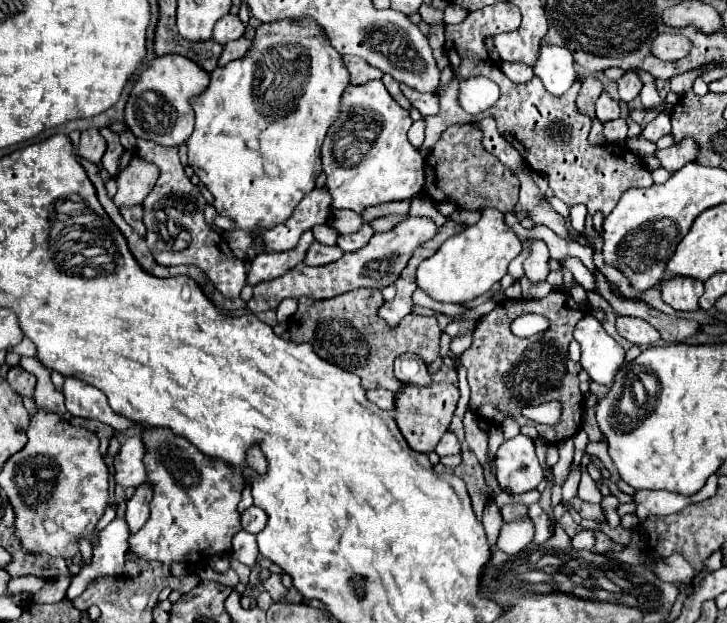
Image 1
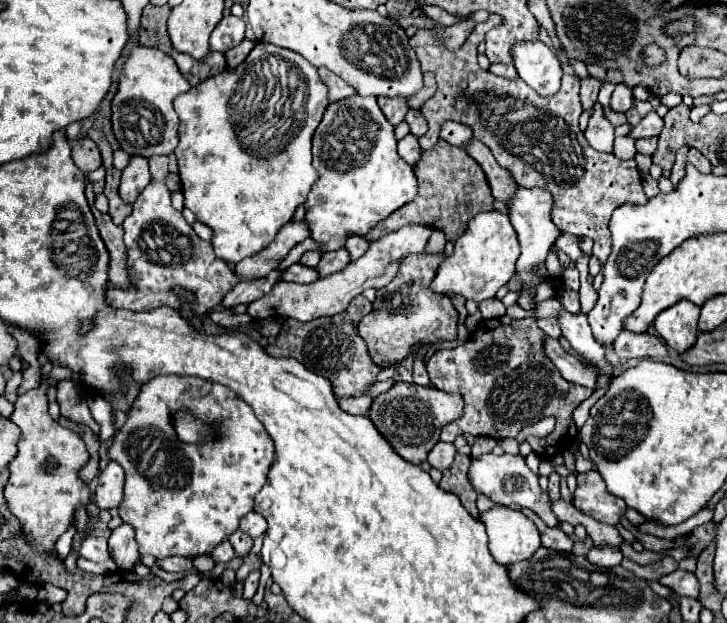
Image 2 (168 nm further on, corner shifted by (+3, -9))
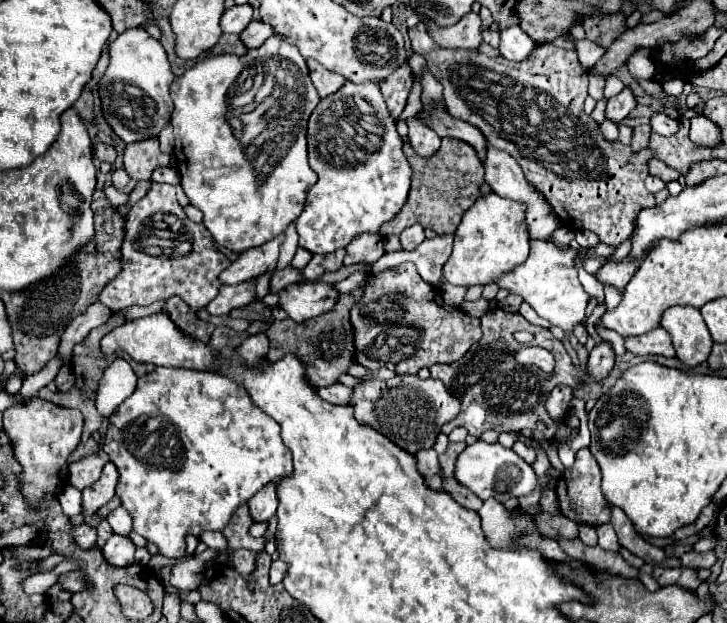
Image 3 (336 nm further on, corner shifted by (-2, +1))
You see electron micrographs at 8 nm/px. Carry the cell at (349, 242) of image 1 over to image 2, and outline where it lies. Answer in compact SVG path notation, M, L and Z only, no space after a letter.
M345 248L329 252L329 254L323 254L321 260L319 260L319 264L317 264L319 278L325 278L329 274L335 274L335 272L343 270L347 264L349 264L349 252Z

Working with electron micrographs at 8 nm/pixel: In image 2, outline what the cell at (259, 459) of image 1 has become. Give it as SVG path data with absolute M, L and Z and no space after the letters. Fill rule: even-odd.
M157 376L145 382L127 412L127 422L113 436L109 448L109 460L121 464L125 470L125 490L123 502L119 504L119 516L123 522L133 526L139 554L151 554L153 558L195 558L211 552L219 542L227 540L239 528L239 520L253 510L255 494L267 482L273 452L273 440L255 418L251 406L229 388L195 376ZM177 412L195 414L195 418L217 428L219 434L215 440L201 444L181 442L173 426L173 416Z

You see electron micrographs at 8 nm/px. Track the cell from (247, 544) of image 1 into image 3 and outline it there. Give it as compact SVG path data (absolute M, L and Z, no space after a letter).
M204 532L200 538L208 544L208 548L214 548L214 550L226 550L228 548L228 540L222 532Z

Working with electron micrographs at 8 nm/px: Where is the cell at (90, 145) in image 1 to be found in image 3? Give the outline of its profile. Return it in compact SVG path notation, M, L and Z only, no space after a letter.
M104 142L94 144L92 154L94 154L94 158L98 158L100 162L110 162L110 164L112 164L112 162L114 162L114 158L116 158L116 150L114 150L114 146L104 144Z

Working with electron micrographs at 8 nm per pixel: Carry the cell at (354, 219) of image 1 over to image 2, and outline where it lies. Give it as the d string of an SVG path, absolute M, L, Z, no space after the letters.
M353 236L353 238L349 238L349 240L347 240L345 248L349 250L349 254L351 254L351 260L357 260L357 258L361 258L361 256L367 252L367 248L369 248L369 242L367 242L365 238L357 238L357 236Z

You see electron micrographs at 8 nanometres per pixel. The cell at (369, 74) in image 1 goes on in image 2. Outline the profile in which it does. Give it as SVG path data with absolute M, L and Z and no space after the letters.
M319 68L317 72L319 72L321 82L327 86L329 102L337 102L337 100L343 100L343 98L347 98L347 96L353 96L353 94L355 94L355 90L353 90L349 84L341 82L341 78L337 78L335 74L329 74L329 70Z

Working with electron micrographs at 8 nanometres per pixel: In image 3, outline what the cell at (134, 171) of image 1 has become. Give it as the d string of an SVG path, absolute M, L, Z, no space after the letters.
M156 138L134 142L134 144L126 144L124 168L126 168L128 176L134 182L150 180L152 170L158 168L158 166L166 166L168 160L170 160L170 156L160 152Z

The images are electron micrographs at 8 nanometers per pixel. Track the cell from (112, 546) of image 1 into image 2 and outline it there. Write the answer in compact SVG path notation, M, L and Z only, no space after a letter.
M87 534L85 540L81 542L79 556L81 556L81 558L89 558L89 560L93 560L93 562L111 560L111 558L109 558L109 550L107 550L107 538L97 538L97 536Z

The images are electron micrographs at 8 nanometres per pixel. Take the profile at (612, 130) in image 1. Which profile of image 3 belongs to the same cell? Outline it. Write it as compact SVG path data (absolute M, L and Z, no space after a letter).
M654 112L650 116L650 126L654 132L658 132L662 136L672 136L678 130L678 120L674 120L662 112Z

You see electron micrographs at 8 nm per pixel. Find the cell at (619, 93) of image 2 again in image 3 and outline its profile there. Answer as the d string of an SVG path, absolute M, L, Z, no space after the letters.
M626 86L620 94L616 94L614 98L608 100L608 106L606 106L606 116L608 120L612 122L620 122L622 118L626 118L630 114L630 110L636 106L636 98L632 94L632 90Z

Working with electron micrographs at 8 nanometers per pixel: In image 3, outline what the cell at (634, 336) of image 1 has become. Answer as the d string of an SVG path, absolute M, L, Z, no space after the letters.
M656 328L654 332L646 332L642 336L626 336L626 350L634 354L662 354L662 356L674 356L674 346L670 342L670 336L664 328Z

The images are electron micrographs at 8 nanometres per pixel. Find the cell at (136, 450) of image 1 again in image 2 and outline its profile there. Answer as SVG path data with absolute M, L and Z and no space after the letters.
M109 462L107 468L99 474L99 484L95 488L93 500L99 510L111 510L121 504L125 474L117 462Z

